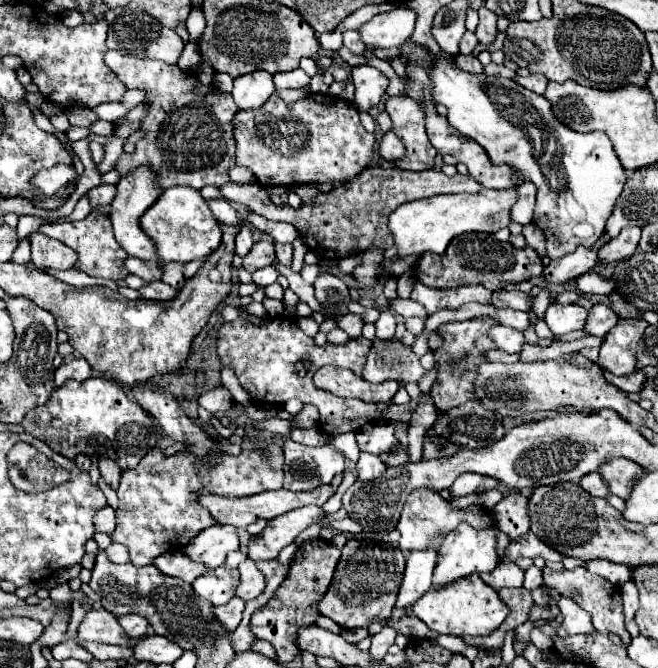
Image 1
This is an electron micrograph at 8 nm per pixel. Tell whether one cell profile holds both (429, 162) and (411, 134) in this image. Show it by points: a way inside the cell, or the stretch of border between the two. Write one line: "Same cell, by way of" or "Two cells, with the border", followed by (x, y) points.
Same cell, by way of (419, 147)

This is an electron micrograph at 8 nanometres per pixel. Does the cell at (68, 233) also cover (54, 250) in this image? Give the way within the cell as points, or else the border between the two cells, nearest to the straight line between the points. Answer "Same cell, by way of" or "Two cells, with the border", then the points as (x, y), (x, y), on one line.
Two cells, with the border (40, 231), (41, 233), (48, 235), (49, 237), (62, 241), (65, 245), (68, 245), (71, 249), (74, 249), (77, 252), (78, 259), (74, 267)

